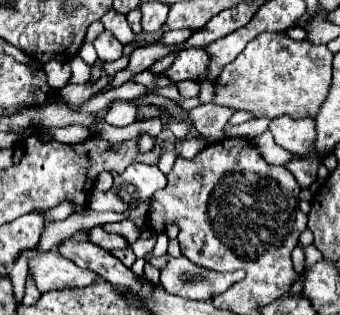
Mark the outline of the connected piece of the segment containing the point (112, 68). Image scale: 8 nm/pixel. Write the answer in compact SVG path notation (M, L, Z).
M123 55L120 59L114 61L114 62L105 62L102 66L102 72L114 76L118 71L124 69L129 62L129 57Z

